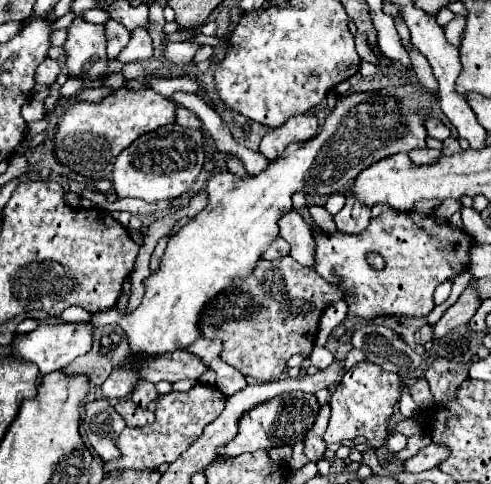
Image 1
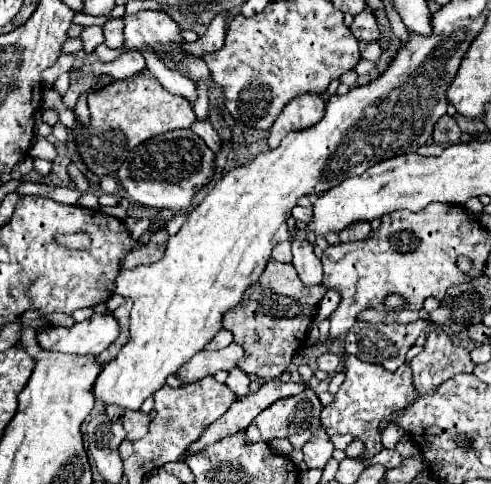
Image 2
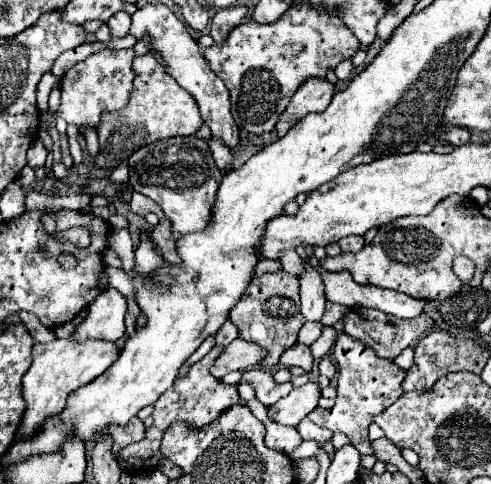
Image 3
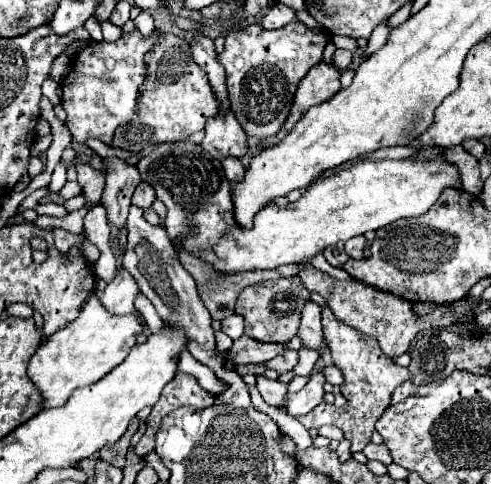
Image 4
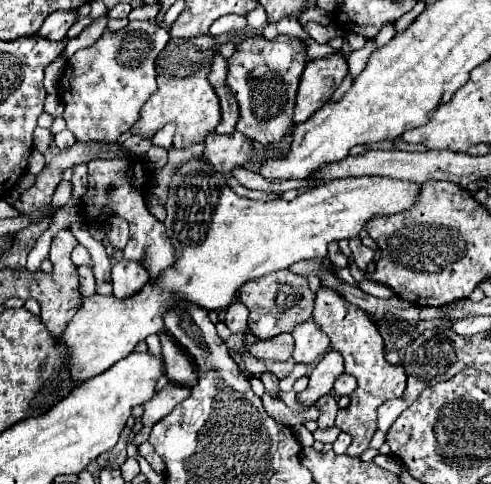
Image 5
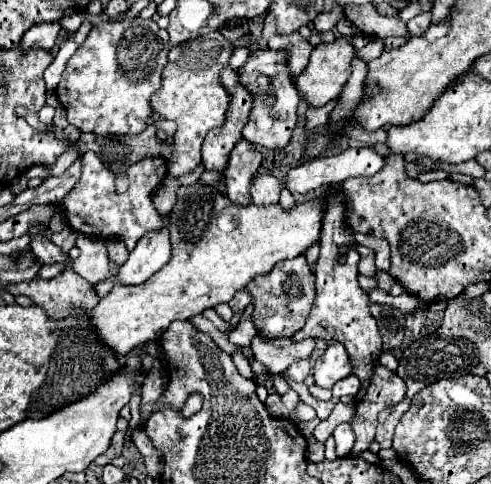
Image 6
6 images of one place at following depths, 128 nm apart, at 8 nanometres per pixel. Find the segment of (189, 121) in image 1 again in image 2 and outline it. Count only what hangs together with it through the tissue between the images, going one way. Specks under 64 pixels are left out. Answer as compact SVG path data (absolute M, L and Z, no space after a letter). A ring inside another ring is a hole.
M196 120L196 122L190 126L190 130L192 130L194 134L198 134L198 136L208 144L208 148L212 148L214 152L220 152L220 138L218 138L218 134L214 132L214 128L210 126L208 120Z

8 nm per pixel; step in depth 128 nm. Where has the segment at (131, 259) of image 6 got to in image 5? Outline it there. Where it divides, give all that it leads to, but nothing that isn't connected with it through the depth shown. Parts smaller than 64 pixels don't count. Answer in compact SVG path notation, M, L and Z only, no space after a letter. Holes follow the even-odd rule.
M120 260L112 266L112 296L128 298L148 282L148 272L138 262Z

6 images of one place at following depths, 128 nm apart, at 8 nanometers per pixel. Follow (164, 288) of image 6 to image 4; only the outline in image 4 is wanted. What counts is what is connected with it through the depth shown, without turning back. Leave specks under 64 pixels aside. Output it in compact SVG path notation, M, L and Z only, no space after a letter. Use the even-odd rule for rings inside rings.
M190 140L158 144L136 168L168 208L168 236L226 274L306 262L340 240L378 230L398 218L422 216L440 198L444 188L462 188L458 166L444 160L360 160L312 184L298 202L284 208L276 204L266 206L256 214L254 228L242 230L234 222L230 182L218 172L222 164L212 160L200 144ZM90 296L82 306L80 316L40 344L30 358L28 378L42 396L42 408L62 406L74 388L94 384L112 372L112 368L126 360L130 348L136 344L136 334L142 330L144 326L138 312L128 316L112 316L110 312L104 312L104 306L96 296Z

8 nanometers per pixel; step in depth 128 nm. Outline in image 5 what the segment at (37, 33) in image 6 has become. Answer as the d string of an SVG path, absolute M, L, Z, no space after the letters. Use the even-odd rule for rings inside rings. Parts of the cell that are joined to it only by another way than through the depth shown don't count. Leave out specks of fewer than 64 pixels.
M72 10L72 12L52 12L52 14L44 20L38 36L48 38L48 40L64 40L66 32L68 32L70 26L76 22L76 16L78 16L76 10Z

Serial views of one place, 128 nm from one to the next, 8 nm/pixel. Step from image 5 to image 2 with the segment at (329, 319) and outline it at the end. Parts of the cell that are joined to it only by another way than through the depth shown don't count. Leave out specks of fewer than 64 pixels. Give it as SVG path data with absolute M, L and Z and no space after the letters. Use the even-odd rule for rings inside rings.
M344 354L344 368L346 368L346 380L336 392L334 402L322 410L320 420L328 436L352 434L360 438L366 446L366 458L368 458L382 452L384 448L380 444L380 422L392 412L412 404L420 394L412 384L412 370L408 364L404 364L396 372L388 372L386 368L380 368L376 364L360 362L352 354Z

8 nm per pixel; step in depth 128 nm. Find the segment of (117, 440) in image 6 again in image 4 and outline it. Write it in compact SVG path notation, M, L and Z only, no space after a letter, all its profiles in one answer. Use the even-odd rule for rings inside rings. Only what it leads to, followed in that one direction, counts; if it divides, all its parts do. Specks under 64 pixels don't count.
M134 418L134 420L130 422L130 426L128 426L128 432L126 432L116 444L110 444L108 448L102 448L102 450L98 452L100 460L104 460L104 462L108 462L108 464L114 464L114 466L118 466L118 468L124 468L124 458L126 458L126 452L128 452L128 448L130 448L130 440L132 440L132 436L134 436L136 430L138 430L138 424L140 424L140 420Z

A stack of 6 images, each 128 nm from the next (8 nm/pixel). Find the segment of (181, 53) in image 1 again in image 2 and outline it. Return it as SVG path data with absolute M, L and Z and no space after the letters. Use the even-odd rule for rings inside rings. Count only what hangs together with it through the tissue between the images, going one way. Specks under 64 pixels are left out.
M220 12L208 26L208 32L200 36L196 42L188 44L188 52L196 52L196 56L204 56L210 52L216 52L220 46L224 46L226 36L226 12Z

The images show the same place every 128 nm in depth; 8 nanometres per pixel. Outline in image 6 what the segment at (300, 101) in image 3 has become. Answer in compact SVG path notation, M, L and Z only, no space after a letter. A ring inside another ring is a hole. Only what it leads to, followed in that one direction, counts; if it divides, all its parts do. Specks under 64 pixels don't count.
M338 36L334 40L334 44L324 44L322 42L320 46L316 46L312 50L312 56L310 56L308 66L296 78L296 88L298 88L300 96L308 102L308 106L318 108L318 106L324 106L326 102L338 98L338 94L342 92L342 88L344 88L344 84L346 84L346 80L348 80L348 76L352 72L350 62L354 60L354 56L356 56L354 46L346 38L342 38L342 36Z

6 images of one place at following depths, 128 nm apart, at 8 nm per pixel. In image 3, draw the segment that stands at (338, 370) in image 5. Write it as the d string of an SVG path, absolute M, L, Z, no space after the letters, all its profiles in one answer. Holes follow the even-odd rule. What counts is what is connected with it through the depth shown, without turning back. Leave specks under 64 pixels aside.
M308 382L302 388L294 388L288 396L280 398L274 406L270 406L268 418L278 424L298 426L318 406L318 400L320 400L320 386Z

